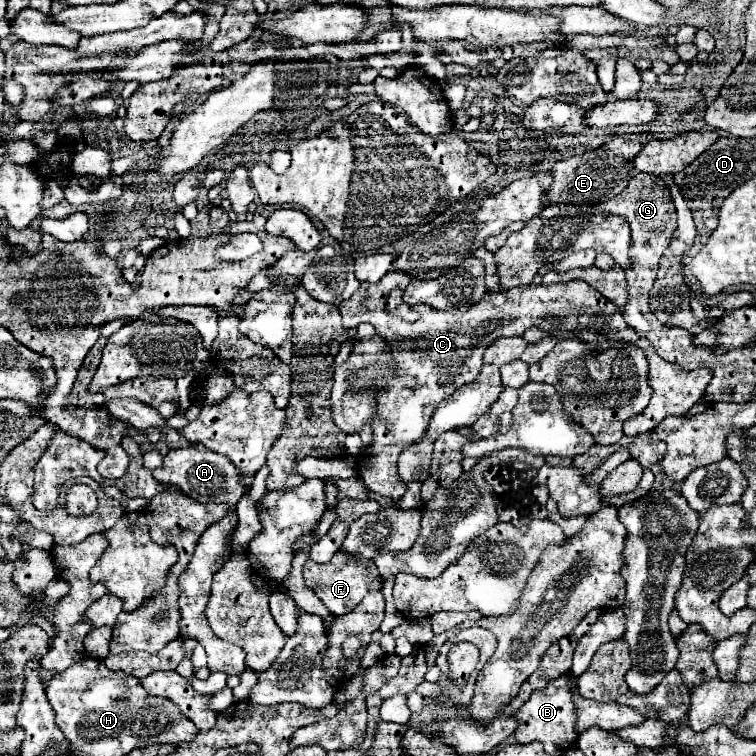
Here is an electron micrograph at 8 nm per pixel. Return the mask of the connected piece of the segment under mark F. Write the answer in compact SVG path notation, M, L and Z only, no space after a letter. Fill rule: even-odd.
M339 550L327 564L317 564L309 560L303 568L303 578L305 578L307 588L315 592L315 596L327 606L331 614L347 614L363 600L367 592L381 590L381 576L375 564L367 558L343 554L343 550Z

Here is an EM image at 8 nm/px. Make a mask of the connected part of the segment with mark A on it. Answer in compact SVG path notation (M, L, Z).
M199 446L169 450L169 454L163 458L163 466L153 470L153 478L159 484L177 486L183 494L187 494L197 502L225 502L229 506L235 506L239 498L245 494L245 488L237 478L237 468L233 466L233 462L223 454L211 452Z

